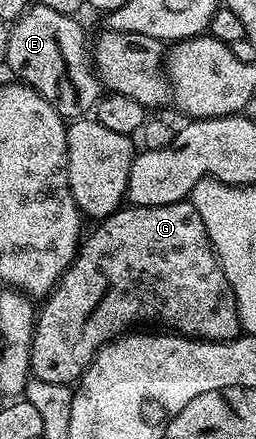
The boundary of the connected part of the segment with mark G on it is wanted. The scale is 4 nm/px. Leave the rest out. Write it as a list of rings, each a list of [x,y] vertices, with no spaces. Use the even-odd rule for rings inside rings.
[[[193,203],[165,204],[164,206],[123,206],[111,216],[105,217],[102,224],[94,233],[87,235],[81,241],[78,255],[68,266],[68,270],[58,279],[58,285],[51,290],[50,295],[41,301],[34,321],[34,337],[30,347],[30,375],[40,382],[60,382],[73,385],[81,380],[86,372],[86,367],[92,362],[92,358],[98,351],[113,340],[114,337],[129,333],[135,326],[154,326],[150,324],[163,324],[163,329],[174,334],[185,334],[204,340],[233,340],[239,335],[238,303],[236,294],[224,274],[224,270],[218,261],[218,255],[214,253],[212,242],[208,238],[208,230],[200,218],[200,214],[194,209]]]

